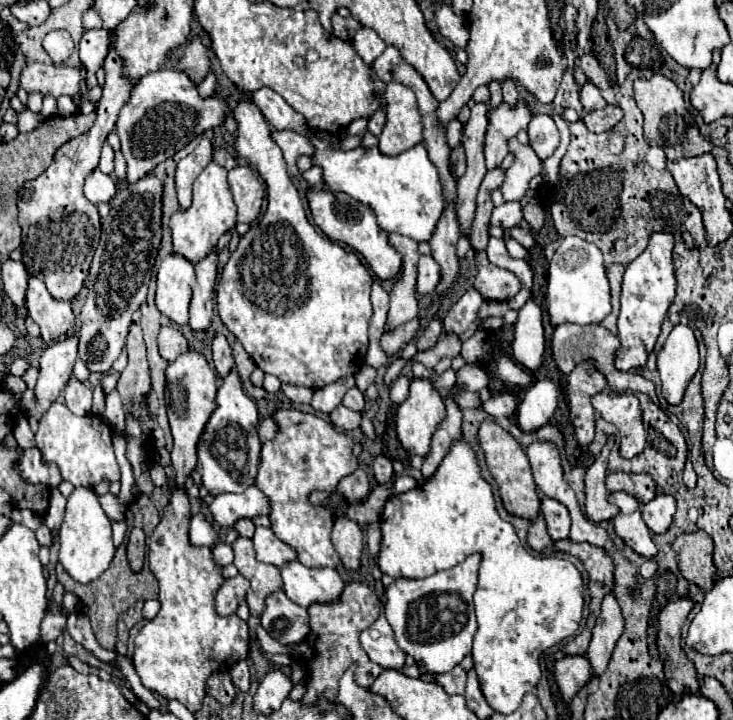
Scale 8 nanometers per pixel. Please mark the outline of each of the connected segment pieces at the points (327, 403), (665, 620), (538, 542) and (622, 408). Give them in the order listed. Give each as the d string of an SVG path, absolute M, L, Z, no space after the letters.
M345 377L343 381L337 381L335 385L327 385L327 389L319 389L313 395L311 407L319 413L331 413L333 409L337 409L343 401L343 395L349 387L355 385L355 377Z
M685 595L667 603L659 613L661 639L657 635L657 647L667 669L665 673L667 685L675 695L681 695L681 687L689 687L691 693L695 695L699 693L699 679L695 665L687 659L685 651L681 649L681 629L691 609L693 609L693 601Z
M539 515L539 517L531 523L527 541L529 541L529 545L531 545L535 551L539 551L539 553L543 553L543 555L553 555L553 553L555 553L555 543L553 543L553 539L551 539L549 533L547 533L547 525L545 525L545 517L543 517L543 515Z
M597 393L591 399L597 413L613 423L619 431L619 453L625 459L633 459L647 447L647 429L643 425L643 413L639 399L633 393Z

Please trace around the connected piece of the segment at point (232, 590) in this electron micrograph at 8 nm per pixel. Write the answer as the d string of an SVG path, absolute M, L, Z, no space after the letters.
M243 575L227 579L215 597L215 609L219 615L231 615L237 611L239 603L245 601L245 595L249 591L249 581Z

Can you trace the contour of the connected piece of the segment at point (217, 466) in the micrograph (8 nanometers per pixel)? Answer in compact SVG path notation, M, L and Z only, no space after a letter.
M233 367L219 385L217 393L217 409L211 415L203 437L199 439L199 467L203 487L211 491L211 495L219 493L241 493L249 485L255 483L261 441L257 437L259 413L255 401L245 393L239 371Z

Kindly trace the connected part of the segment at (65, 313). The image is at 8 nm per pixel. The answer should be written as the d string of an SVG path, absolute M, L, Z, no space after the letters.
M29 277L25 307L27 315L41 327L41 337L45 343L63 337L75 323L71 303L51 299L45 283L37 277Z

